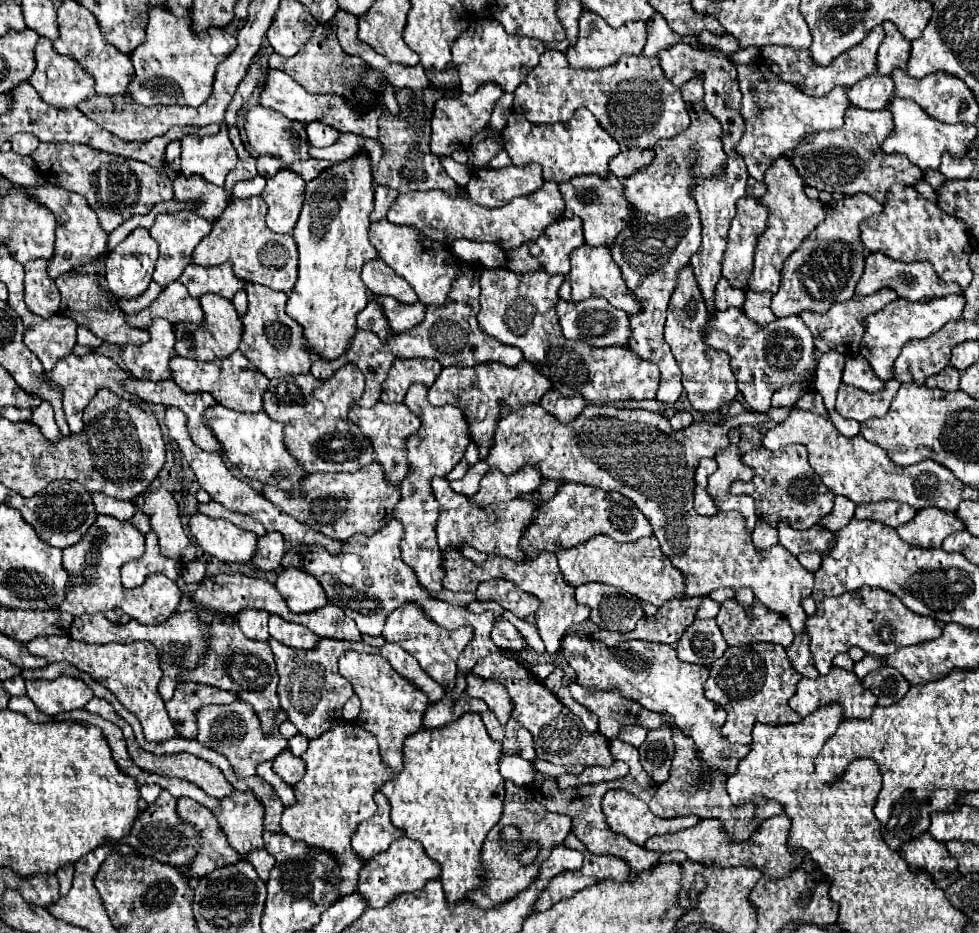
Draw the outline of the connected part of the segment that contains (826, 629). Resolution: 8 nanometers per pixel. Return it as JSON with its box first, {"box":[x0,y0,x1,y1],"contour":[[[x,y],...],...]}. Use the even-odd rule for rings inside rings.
{"box":[806,586,942,676],"contour":[[[868,586],[838,598],[820,600],[816,614],[808,618],[806,628],[810,634],[812,654],[816,658],[816,668],[822,676],[830,672],[834,656],[848,652],[852,646],[862,648],[866,654],[886,658],[902,646],[936,640],[942,634],[942,628],[936,620],[912,614],[912,610],[908,610],[898,598],[892,598],[892,594],[884,594],[884,590],[872,590]]]}

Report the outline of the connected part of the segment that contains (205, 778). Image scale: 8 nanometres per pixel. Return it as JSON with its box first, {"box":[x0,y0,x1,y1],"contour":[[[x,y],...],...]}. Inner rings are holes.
{"box":[86,698,232,798],"contour":[[[92,698],[92,700],[86,704],[86,710],[92,712],[92,714],[100,714],[102,718],[106,718],[106,720],[110,720],[110,722],[114,722],[116,726],[122,728],[124,740],[126,740],[126,748],[128,748],[128,756],[132,758],[132,762],[134,762],[138,768],[142,768],[142,770],[146,770],[146,772],[154,772],[154,774],[158,774],[158,776],[170,776],[170,778],[188,780],[188,782],[196,784],[198,788],[202,788],[202,790],[204,790],[208,796],[212,796],[212,798],[224,798],[224,796],[232,794],[232,784],[224,778],[224,774],[220,774],[220,768],[218,768],[218,766],[212,766],[210,762],[206,762],[206,760],[202,760],[202,758],[196,758],[196,756],[186,754],[186,752],[182,752],[182,754],[170,754],[170,756],[168,756],[168,754],[164,754],[164,756],[154,756],[154,754],[142,750],[142,748],[138,746],[134,734],[132,734],[130,724],[128,724],[124,718],[120,718],[120,716],[114,712],[114,708],[112,708],[106,700]]]}

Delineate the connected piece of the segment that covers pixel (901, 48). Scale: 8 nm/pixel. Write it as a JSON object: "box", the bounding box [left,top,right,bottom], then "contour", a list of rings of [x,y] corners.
{"box":[878,22,910,76],"contour":[[[892,22],[882,24],[886,38],[882,40],[878,48],[878,74],[890,76],[894,68],[906,70],[908,54],[910,54],[910,42],[896,30]]]}

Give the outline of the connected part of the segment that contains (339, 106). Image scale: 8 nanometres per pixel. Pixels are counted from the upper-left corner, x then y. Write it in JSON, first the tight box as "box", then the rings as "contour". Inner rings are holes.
{"box":[260,68,380,138],"contour":[[[274,68],[268,70],[266,84],[260,92],[260,106],[276,110],[294,122],[308,124],[312,120],[318,120],[340,132],[354,132],[362,138],[376,138],[376,118],[380,118],[380,108],[364,112],[364,110],[356,110],[350,102],[344,102],[344,98],[328,98],[328,94],[326,96],[308,94],[288,74],[284,74],[282,70],[274,70]]]}

